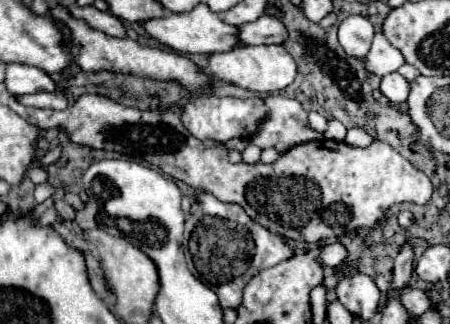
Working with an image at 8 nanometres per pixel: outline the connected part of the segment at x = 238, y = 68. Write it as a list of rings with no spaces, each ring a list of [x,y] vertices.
[[[241,45],[229,53],[213,53],[209,59],[209,69],[213,77],[239,85],[259,93],[275,93],[293,83],[297,75],[295,59],[285,51],[283,45]]]

